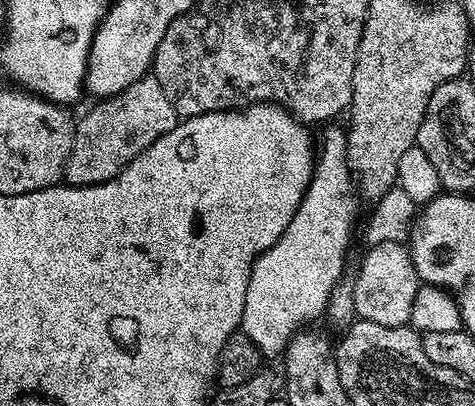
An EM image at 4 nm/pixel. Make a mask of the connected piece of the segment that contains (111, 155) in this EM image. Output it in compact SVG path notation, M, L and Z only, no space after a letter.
M154 77L133 81L129 89L119 95L104 98L91 107L75 123L75 140L69 153L69 161L63 170L63 179L73 187L88 187L109 181L121 173L123 166L133 161L157 137L169 133L177 122L177 116L165 89Z

